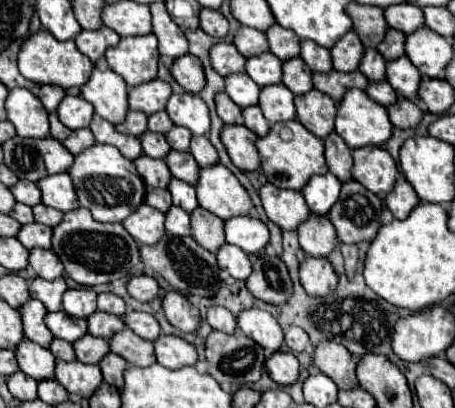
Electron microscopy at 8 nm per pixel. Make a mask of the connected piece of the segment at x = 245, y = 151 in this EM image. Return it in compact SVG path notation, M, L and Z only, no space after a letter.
M224 125L220 133L220 141L224 143L232 163L242 171L260 169L260 155L254 147L256 135L248 131L244 125Z

